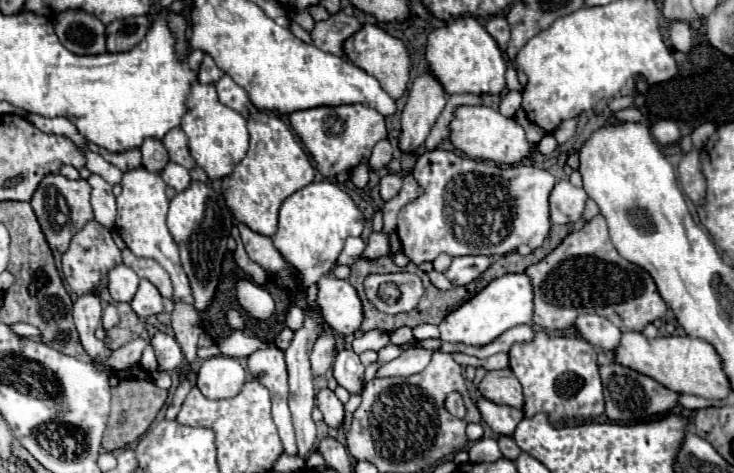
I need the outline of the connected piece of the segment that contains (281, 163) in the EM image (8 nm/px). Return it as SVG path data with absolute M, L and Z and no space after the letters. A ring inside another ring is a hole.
M256 111L248 117L248 131L250 149L234 171L222 179L222 195L240 223L260 235L272 237L278 227L278 209L282 201L312 183L314 166L308 153L280 117Z

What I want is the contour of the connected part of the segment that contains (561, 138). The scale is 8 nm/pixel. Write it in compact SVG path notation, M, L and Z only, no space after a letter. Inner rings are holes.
M580 115L560 123L560 127L554 131L554 137L556 137L558 145L562 145L562 143L566 143L568 139L572 139L572 135L574 135L574 129L576 129L576 123L578 123L578 119L580 119Z

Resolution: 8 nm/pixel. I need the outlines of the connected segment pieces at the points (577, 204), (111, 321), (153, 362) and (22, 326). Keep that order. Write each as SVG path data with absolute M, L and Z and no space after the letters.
M560 179L550 195L552 223L574 223L582 217L586 205L586 191L574 187L568 179Z
M110 303L110 305L106 305L106 309L102 313L102 325L104 325L104 329L112 329L116 323L118 323L118 309L114 303Z
M150 345L146 347L146 351L144 351L142 359L140 359L140 365L142 365L142 369L144 369L144 371L148 371L148 373L154 373L154 371L158 370L158 362Z
M12 323L10 329L14 329L16 335L20 335L20 337L38 337L40 335L40 331L28 323Z

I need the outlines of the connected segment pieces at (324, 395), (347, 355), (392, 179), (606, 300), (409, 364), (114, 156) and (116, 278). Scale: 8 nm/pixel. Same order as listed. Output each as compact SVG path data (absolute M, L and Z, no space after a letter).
M328 387L320 389L320 391L316 393L316 405L320 407L320 411L322 411L322 415L324 415L324 421L326 421L330 427L342 425L344 405L342 405L340 399L334 395L334 391L330 391Z
M352 349L338 351L334 361L334 379L338 381L340 387L348 389L350 393L358 393L362 389L364 365Z
M386 175L380 181L380 197L384 201L390 201L392 197L398 195L400 187L402 187L402 177L398 177L398 175Z
M596 215L580 231L570 233L550 255L546 255L540 263L528 267L526 273L534 283L534 325L542 329L554 329L554 331L570 329L578 315L598 313L610 319L620 331L642 331L648 323L662 319L668 311L668 305L660 297L650 273L620 257L612 241L610 241L610 257L608 257L608 227L602 215Z
M408 345L400 357L396 357L394 361L382 365L376 371L376 377L408 377L408 375L416 375L420 373L428 363L430 357L436 351L432 349L422 349L418 345Z
M88 143L88 149L90 151L94 151L94 153L98 153L98 155L102 155L106 161L110 161L112 165L116 165L118 169L122 169L122 171L128 171L128 169L134 169L134 167L140 167L140 151L134 147L134 149L130 149L130 151L120 151L120 153L110 153L110 151L106 151L106 149L102 149L102 147L98 147L98 145L94 145L94 143Z
M122 263L108 273L108 291L114 301L132 301L136 295L138 283L140 283L138 275Z

